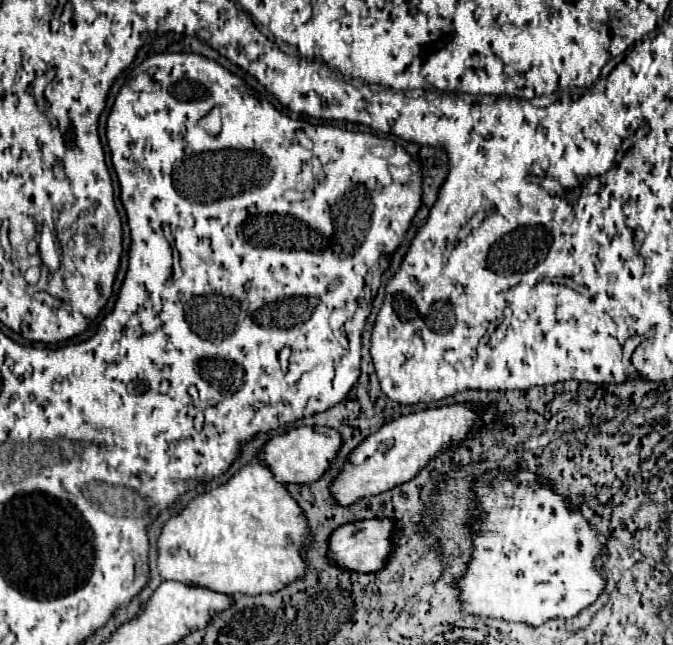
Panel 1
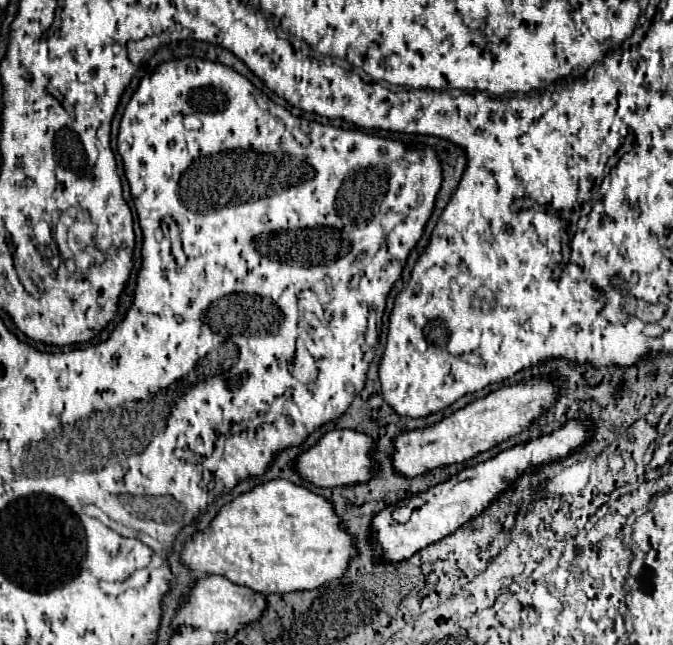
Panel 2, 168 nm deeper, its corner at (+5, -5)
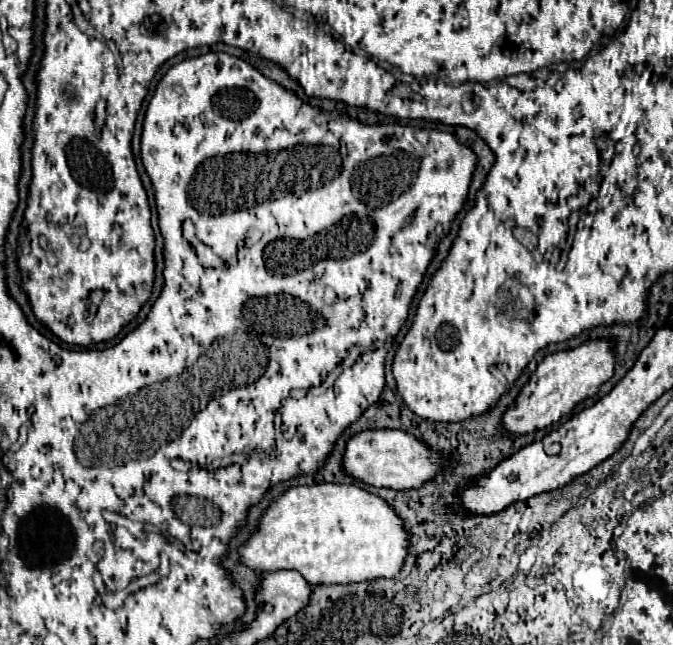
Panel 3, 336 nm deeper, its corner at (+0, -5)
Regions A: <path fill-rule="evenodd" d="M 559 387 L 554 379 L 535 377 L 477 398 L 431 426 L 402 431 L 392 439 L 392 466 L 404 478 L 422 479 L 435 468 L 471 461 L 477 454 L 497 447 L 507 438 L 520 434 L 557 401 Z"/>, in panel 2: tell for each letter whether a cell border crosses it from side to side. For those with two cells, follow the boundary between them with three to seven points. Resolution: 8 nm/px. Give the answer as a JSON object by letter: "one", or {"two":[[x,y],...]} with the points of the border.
{"A":"one"}

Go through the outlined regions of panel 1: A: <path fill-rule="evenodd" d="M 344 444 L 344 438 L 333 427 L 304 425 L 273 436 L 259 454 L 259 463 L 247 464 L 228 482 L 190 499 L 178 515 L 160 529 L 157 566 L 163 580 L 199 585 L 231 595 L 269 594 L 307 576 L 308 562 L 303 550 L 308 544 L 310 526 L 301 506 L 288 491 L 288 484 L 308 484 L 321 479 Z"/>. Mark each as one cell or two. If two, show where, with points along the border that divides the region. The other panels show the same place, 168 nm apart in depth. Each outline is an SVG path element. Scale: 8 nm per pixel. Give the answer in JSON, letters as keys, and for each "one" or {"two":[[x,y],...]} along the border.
{"A":{"two":[[259,463],[265,465],[277,480],[287,484]]}}

